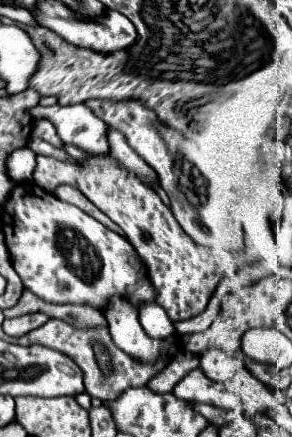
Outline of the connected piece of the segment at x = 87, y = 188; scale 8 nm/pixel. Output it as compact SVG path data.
M38 156L36 162L34 182L40 188L52 192L60 184L76 186L92 204L96 204L124 230L128 242L146 266L149 281L156 288L156 304L166 310L172 322L204 312L214 288L222 278L222 268L212 256L210 248L198 246L188 238L170 208L164 206L152 188L146 188L116 162L110 162L110 158L100 158L96 162L90 160L86 164L66 164L54 158Z

